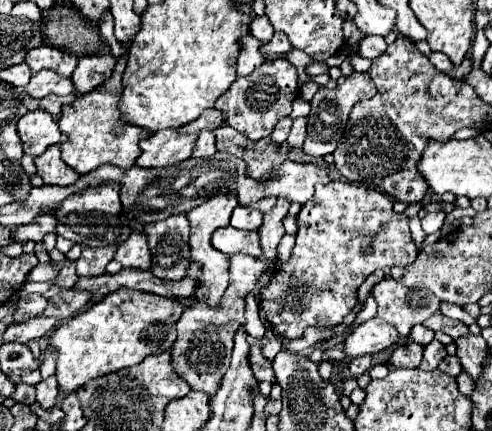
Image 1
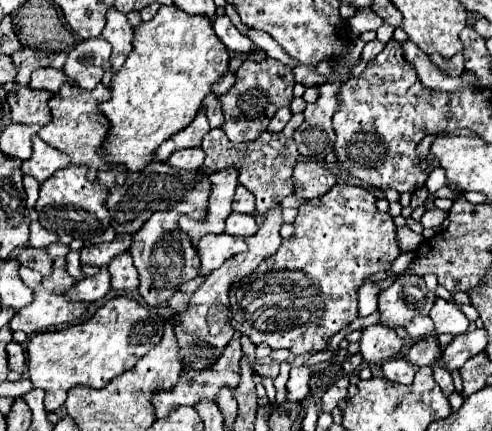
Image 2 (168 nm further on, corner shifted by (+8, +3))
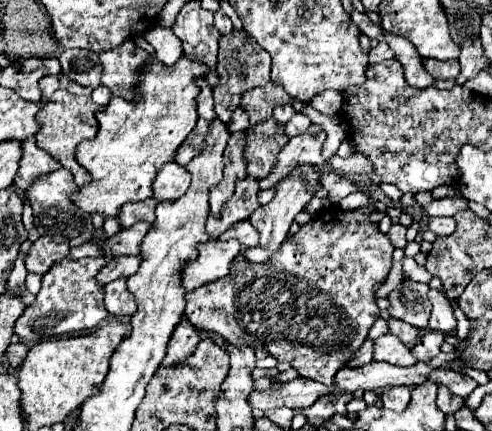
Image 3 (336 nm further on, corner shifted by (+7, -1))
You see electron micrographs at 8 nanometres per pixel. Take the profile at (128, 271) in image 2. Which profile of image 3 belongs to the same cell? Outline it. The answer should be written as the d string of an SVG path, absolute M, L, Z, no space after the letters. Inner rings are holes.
M125 277L105 285L105 309L111 317L131 317L137 311L133 295L127 291Z

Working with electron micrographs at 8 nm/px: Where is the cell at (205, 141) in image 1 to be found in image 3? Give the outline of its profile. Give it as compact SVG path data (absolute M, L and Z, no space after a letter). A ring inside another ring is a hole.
M167 163L157 171L153 181L153 199L157 203L173 203L185 195L189 187L189 173L177 163Z

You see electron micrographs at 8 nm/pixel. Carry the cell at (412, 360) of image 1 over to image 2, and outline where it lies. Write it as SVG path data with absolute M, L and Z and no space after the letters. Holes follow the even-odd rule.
M400 357L400 359L388 359L388 361L382 363L382 373L384 373L384 377L388 377L390 381L410 385L412 379L414 379L416 367L414 367L406 357Z

